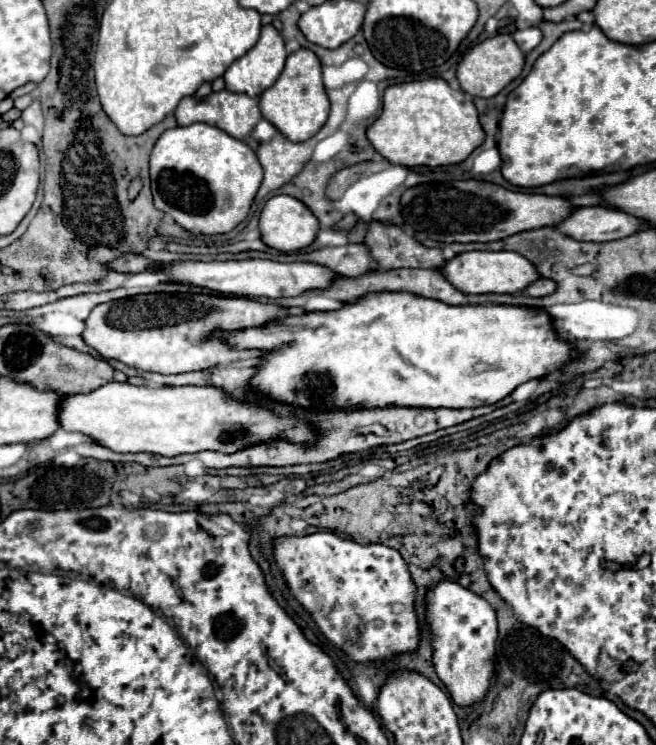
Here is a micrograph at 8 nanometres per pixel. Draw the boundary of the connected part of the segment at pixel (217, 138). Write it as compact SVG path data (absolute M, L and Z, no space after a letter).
M193 123L167 129L151 151L151 191L155 207L191 233L215 235L235 229L249 213L261 185L255 151L219 127Z

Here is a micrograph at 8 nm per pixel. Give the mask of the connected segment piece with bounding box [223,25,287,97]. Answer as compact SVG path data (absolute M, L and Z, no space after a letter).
M265 25L261 29L261 37L255 43L255 47L249 49L237 61L233 61L231 67L225 71L225 75L223 75L225 77L225 87L229 91L235 91L235 93L247 93L249 97L257 97L277 81L277 77L283 71L285 59L287 59L287 51L285 51L285 41L281 37L281 33L273 25Z

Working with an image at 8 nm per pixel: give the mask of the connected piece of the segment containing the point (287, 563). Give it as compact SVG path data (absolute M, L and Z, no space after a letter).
M317 531L303 537L275 537L273 557L294 598L351 661L383 663L399 653L417 651L421 641L415 609L417 587L399 551L379 543L359 545L331 531Z

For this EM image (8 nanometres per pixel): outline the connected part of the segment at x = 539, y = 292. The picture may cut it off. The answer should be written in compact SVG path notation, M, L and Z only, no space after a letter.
M537 279L535 283L531 283L531 285L527 285L523 289L523 295L527 295L527 297L545 297L545 295L549 295L553 291L555 291L555 283L553 281Z

